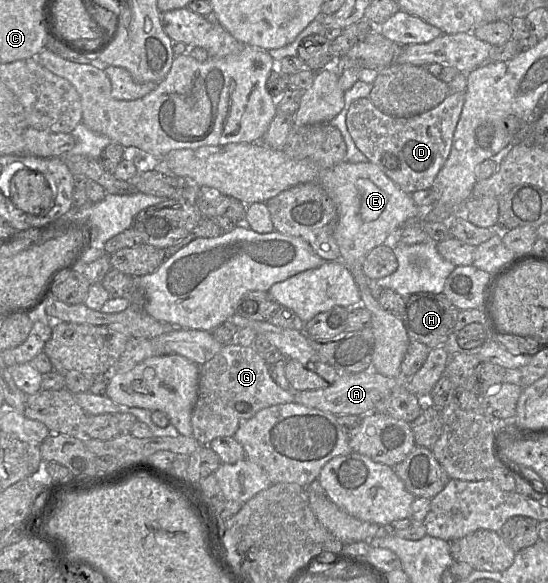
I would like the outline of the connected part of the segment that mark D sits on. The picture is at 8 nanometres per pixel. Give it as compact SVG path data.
M465 91L449 94L439 105L414 118L392 119L380 113L368 98L355 100L346 115L356 147L401 190L408 194L429 189L446 162L465 102Z

